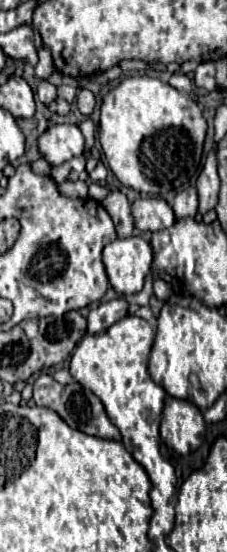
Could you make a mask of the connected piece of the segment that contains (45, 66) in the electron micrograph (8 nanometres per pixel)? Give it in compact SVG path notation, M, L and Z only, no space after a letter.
M41 45L40 48L38 48L38 59L38 63L35 66L35 74L38 78L46 80L55 71L55 68L51 52L44 45Z

